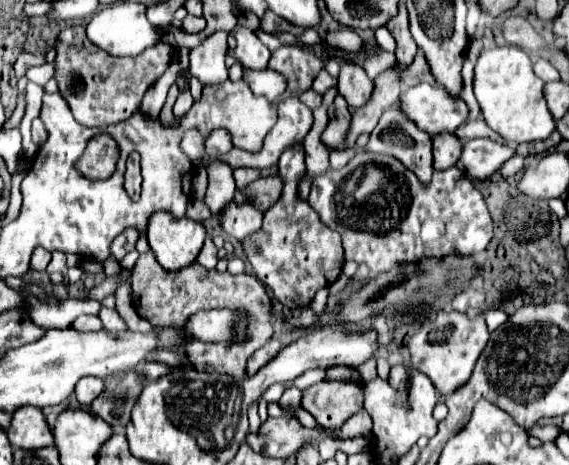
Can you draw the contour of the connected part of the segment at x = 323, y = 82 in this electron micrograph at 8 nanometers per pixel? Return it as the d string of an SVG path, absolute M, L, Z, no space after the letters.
M322 68L322 72L320 72L320 76L316 78L316 82L312 84L312 88L314 88L318 94L324 94L326 90L330 90L330 88L334 88L334 86L336 86L336 78L330 76L324 68Z

